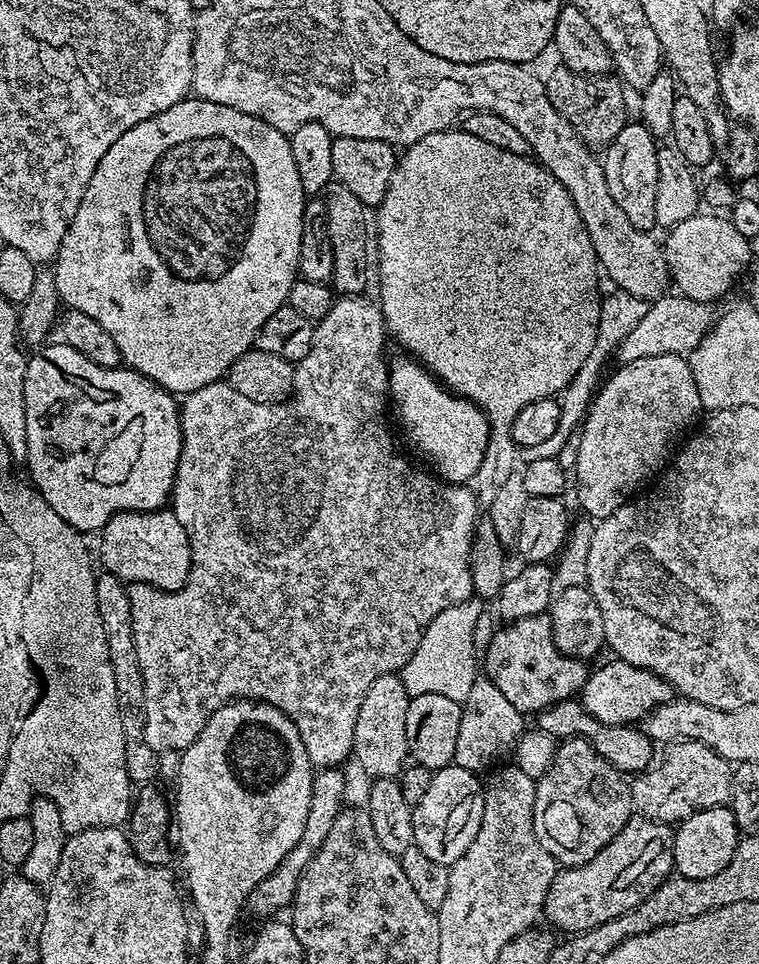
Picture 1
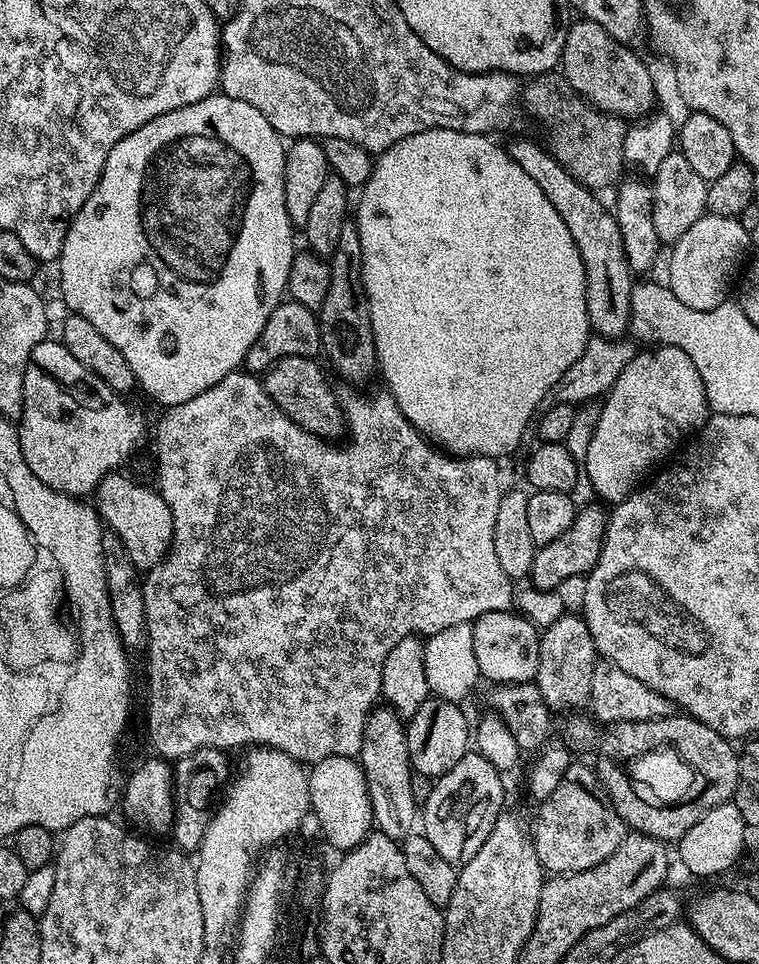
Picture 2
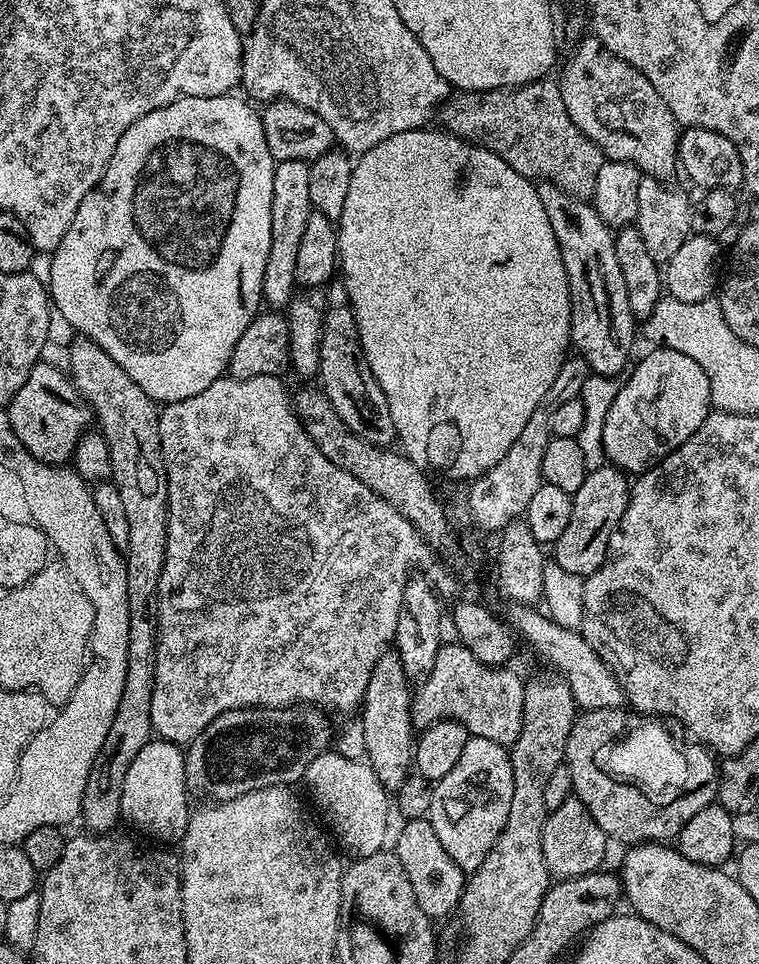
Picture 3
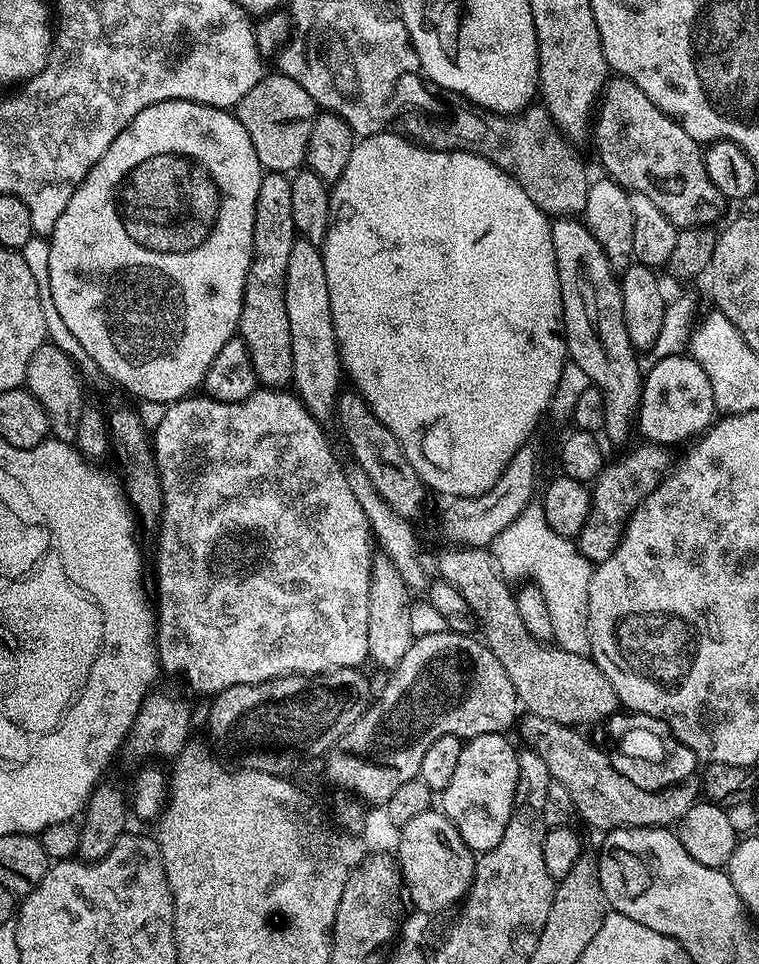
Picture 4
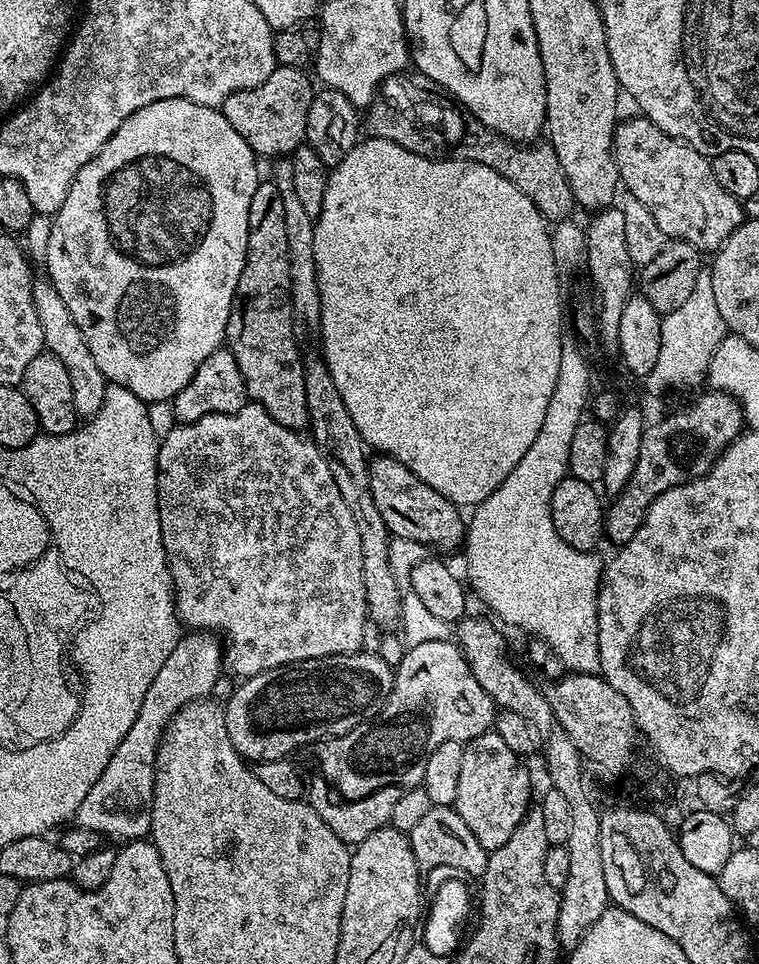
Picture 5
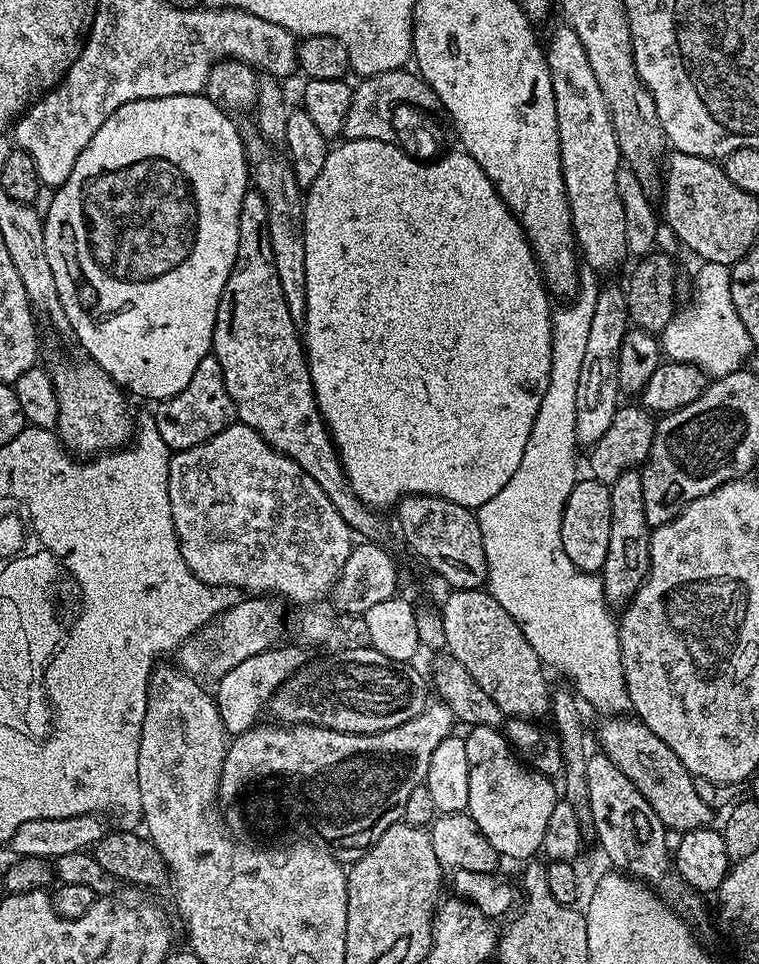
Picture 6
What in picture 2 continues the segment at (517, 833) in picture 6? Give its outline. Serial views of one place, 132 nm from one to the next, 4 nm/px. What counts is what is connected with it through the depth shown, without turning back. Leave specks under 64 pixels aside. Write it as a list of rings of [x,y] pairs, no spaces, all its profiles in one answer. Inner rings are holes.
[[[472,750],[468,755],[462,757],[450,771],[439,776],[433,783],[430,794],[422,801],[422,824],[424,820],[422,834],[428,839],[430,846],[434,846],[434,850],[438,854],[442,854],[442,858],[446,858],[446,862],[459,866],[465,860],[474,858],[474,854],[478,854],[478,846],[482,846],[484,836],[490,834],[490,830],[504,806],[502,805],[504,784],[500,778],[502,778],[502,772],[481,756],[478,751]]]

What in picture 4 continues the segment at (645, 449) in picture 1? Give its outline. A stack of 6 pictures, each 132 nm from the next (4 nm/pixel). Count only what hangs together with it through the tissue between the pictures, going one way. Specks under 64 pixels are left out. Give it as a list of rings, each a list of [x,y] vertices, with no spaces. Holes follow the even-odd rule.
[[[679,354],[662,358],[643,377],[640,406],[634,424],[647,443],[669,446],[680,444],[683,440],[691,441],[707,432],[717,412],[714,391],[706,371],[691,355]]]

